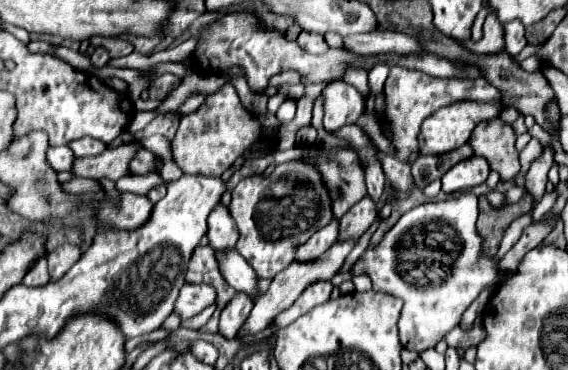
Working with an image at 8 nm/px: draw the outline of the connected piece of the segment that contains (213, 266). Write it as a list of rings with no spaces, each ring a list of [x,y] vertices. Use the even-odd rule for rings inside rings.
[[[199,245],[193,251],[185,279],[187,279],[187,283],[213,285],[217,291],[217,307],[225,307],[235,295],[235,291],[231,291],[231,287],[227,287],[227,281],[221,277],[217,261],[215,261],[215,253],[207,245]]]

